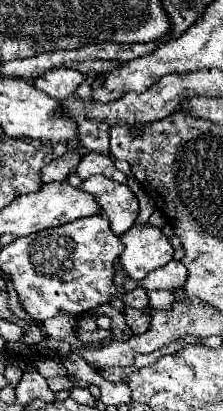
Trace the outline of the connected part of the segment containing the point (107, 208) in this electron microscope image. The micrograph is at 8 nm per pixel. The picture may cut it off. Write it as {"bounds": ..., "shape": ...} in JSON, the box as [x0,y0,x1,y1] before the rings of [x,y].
{"bounds":[80,175,138,235],"shape":[[[94,175],[86,179],[80,189],[94,195],[100,215],[110,219],[110,227],[116,235],[126,233],[134,225],[138,217],[138,199],[126,185],[106,179],[104,175]]]}

